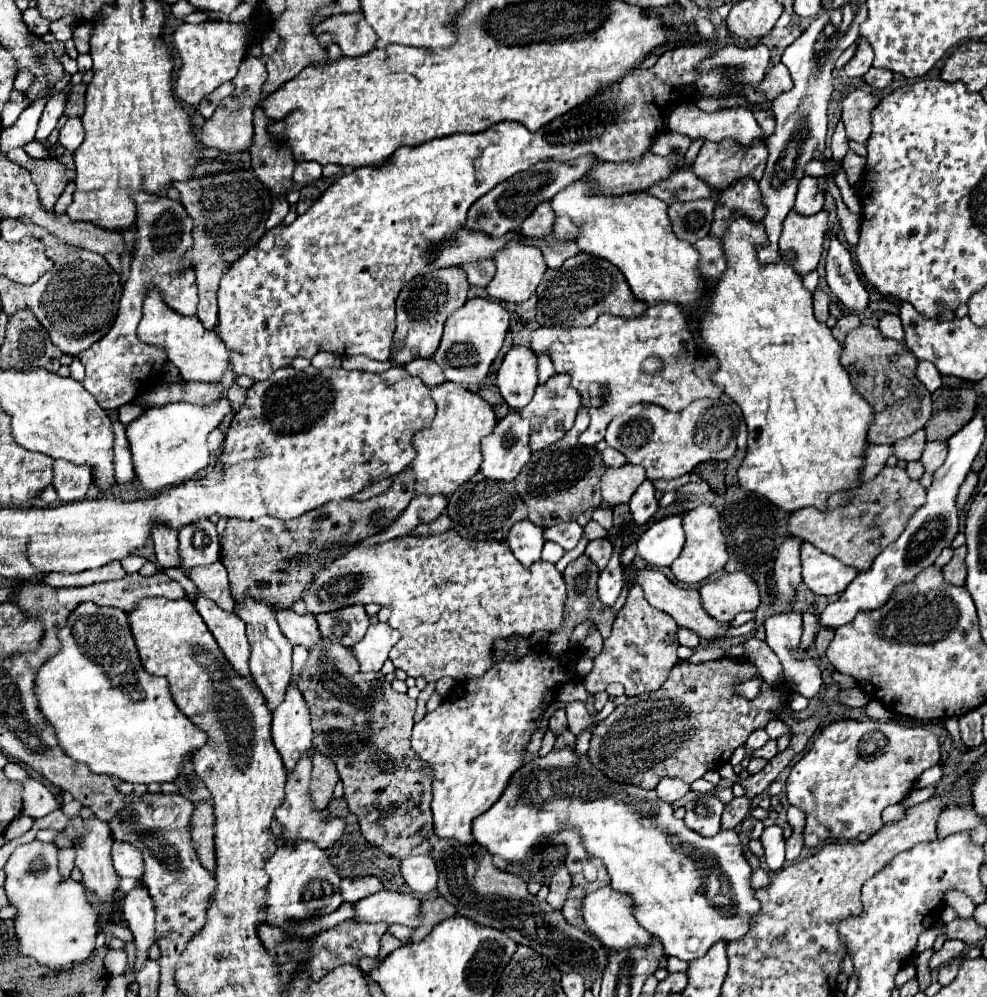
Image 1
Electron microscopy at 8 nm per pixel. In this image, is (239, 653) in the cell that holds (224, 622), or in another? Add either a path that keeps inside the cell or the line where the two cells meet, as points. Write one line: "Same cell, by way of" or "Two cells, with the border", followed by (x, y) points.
Same cell, by way of (228, 637)

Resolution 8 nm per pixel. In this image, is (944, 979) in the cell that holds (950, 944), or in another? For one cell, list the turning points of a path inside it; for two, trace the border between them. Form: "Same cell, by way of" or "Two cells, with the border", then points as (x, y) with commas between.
Two cells, with the border (938, 969), (941, 968), (943, 965), (950, 963), (951, 961), (953, 961), (953, 959), (963, 956)

